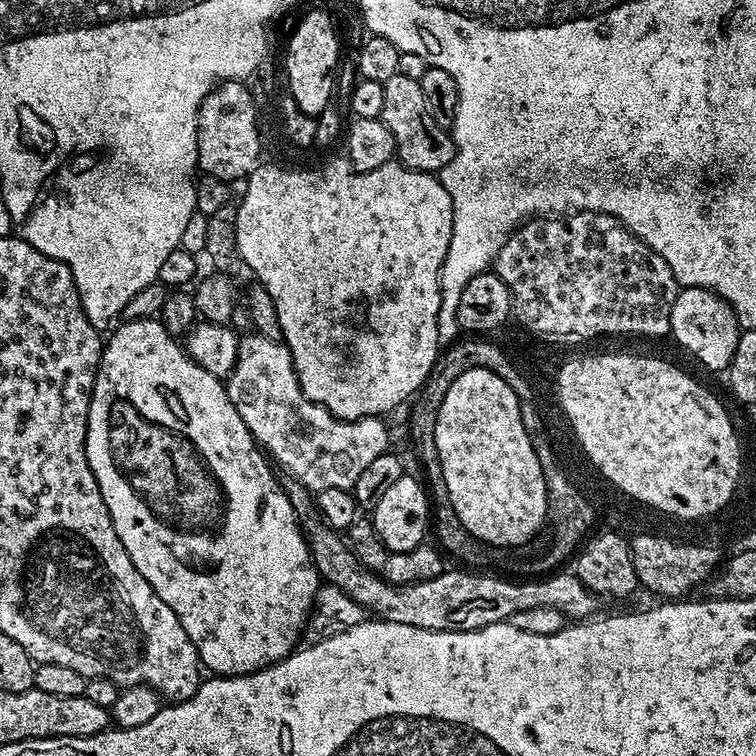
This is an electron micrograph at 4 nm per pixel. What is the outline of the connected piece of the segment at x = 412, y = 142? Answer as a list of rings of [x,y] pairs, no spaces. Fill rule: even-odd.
[[[397,74],[384,81],[383,86],[380,119],[388,127],[390,134],[394,134],[395,159],[404,167],[413,168],[415,172],[440,173],[448,165],[450,158],[454,158],[456,147],[451,131],[434,122],[434,114],[430,114],[430,110],[426,108],[420,81]]]

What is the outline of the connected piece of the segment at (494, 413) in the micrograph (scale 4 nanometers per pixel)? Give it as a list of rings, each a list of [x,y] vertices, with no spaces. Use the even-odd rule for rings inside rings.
[[[475,368],[454,378],[436,415],[434,442],[438,442],[442,478],[450,494],[454,514],[458,514],[462,526],[475,540],[493,549],[516,550],[543,528],[548,518],[548,483],[544,481],[544,471],[523,424],[519,399],[498,374],[485,368]]]

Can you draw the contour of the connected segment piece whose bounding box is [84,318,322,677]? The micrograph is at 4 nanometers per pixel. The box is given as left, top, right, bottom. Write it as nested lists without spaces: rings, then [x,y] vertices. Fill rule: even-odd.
[[[159,319],[124,320],[121,325],[112,337],[107,337],[92,387],[92,401],[88,407],[88,433],[84,443],[90,470],[98,482],[98,490],[110,510],[114,530],[126,554],[130,554],[134,566],[138,566],[138,574],[150,582],[158,598],[162,598],[162,602],[174,610],[178,622],[182,622],[182,630],[186,630],[190,642],[194,642],[201,665],[207,671],[209,668],[212,671],[209,673],[217,677],[249,676],[252,672],[276,664],[285,656],[291,656],[301,643],[300,636],[302,640],[308,617],[312,615],[316,591],[322,583],[320,574],[312,564],[312,554],[308,551],[308,542],[304,539],[300,521],[294,514],[294,506],[290,506],[290,498],[286,498],[280,489],[280,481],[274,472],[272,476],[273,465],[264,461],[266,456],[261,446],[230,402],[225,381],[210,374],[210,370],[198,366],[198,362],[194,362],[188,355],[185,345],[166,331]]]

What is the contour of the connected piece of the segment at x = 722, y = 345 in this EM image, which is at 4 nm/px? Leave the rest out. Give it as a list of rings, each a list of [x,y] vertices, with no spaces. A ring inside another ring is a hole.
[[[684,286],[676,293],[676,301],[672,307],[671,339],[676,339],[698,363],[712,372],[723,373],[734,358],[734,350],[738,350],[738,338],[741,326],[734,314],[731,304],[727,304],[718,293],[711,292],[707,286]]]

